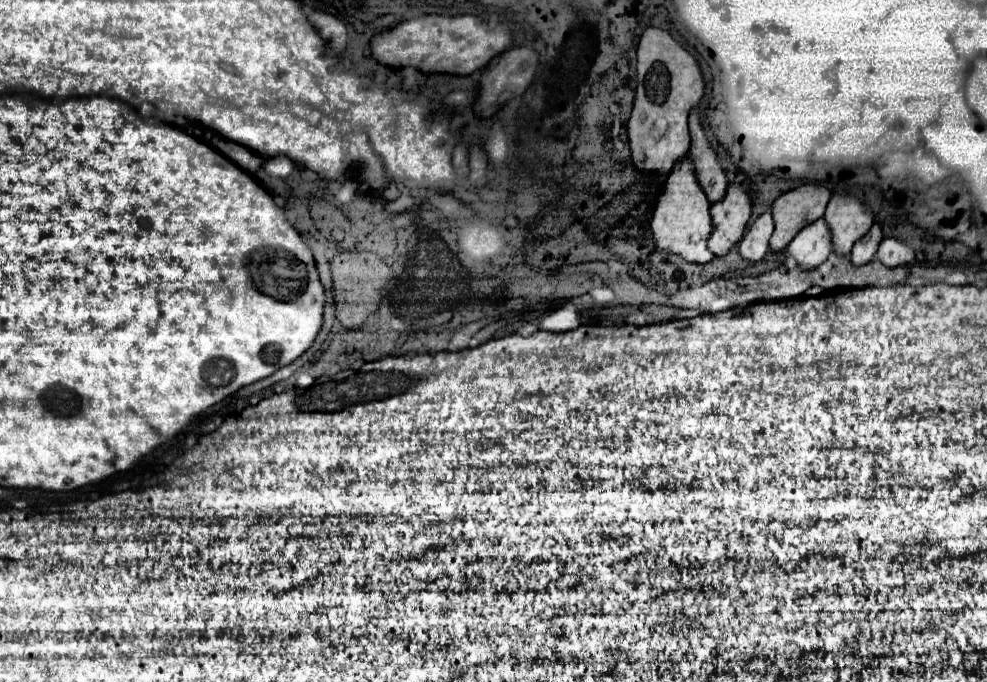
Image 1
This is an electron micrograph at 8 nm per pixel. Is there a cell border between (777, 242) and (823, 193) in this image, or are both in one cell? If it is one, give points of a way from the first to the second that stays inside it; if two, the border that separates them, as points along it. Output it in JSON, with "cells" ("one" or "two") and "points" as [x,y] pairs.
{"cells":"one","points":[[799,217]]}

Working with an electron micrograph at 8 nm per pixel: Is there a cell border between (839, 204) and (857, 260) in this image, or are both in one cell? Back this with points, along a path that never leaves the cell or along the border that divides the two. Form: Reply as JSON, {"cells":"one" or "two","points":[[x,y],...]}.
{"cells":"two","points":[[849,255],[852,251],[852,248],[854,247],[854,244],[857,243],[858,240],[861,240],[862,236],[865,236],[875,223]]}

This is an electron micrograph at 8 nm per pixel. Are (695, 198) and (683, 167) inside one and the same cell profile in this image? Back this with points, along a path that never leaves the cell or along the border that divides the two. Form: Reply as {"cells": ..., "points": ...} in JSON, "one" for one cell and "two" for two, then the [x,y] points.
{"cells":"one","points":[[686,183]]}

